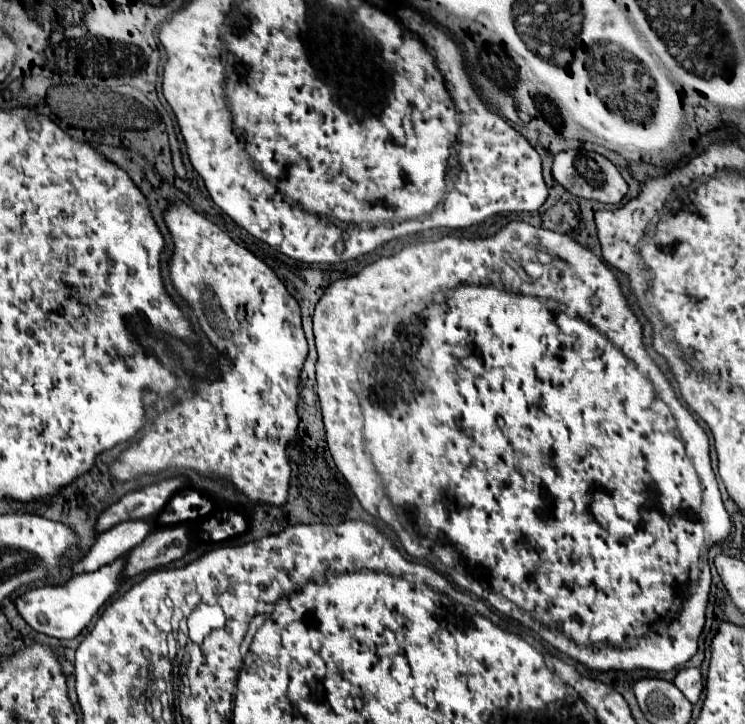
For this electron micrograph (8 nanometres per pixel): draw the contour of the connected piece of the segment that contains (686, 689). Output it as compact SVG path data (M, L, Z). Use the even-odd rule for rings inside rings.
M681 669L681 671L677 673L677 677L673 679L673 683L679 687L679 691L681 691L691 703L697 703L699 695L701 695L701 689L703 689L699 669Z

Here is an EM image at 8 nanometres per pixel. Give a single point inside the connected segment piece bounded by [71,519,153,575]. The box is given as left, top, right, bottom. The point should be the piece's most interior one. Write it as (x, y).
(112, 544)

